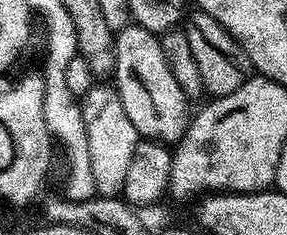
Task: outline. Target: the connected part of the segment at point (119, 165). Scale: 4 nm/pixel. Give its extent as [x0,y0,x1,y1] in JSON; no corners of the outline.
[80,83,138,197]

